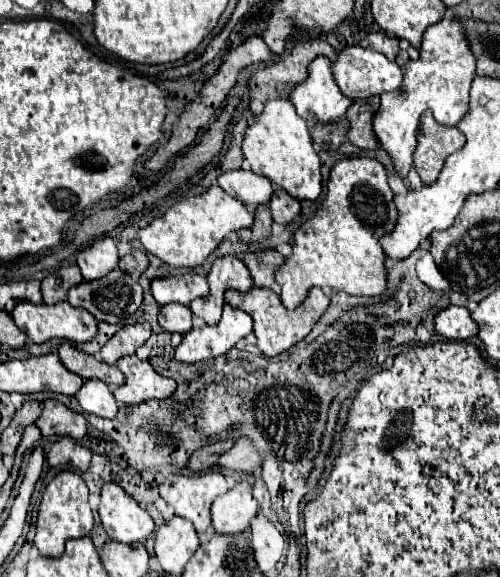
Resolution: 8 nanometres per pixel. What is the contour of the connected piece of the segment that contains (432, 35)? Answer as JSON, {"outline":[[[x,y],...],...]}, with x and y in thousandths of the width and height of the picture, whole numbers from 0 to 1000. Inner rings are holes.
{"outline":[[[886,31],[882,38],[858,45],[846,59],[838,94],[838,104],[810,111],[802,153],[778,163],[762,163],[762,187],[746,208],[750,232],[766,260],[774,260],[786,274],[790,295],[802,305],[814,305],[822,295],[842,198],[858,191],[878,215],[914,218],[914,211],[922,211],[922,205],[938,194],[938,153],[954,118],[954,104],[938,87],[938,69],[930,66],[922,31]]]}

